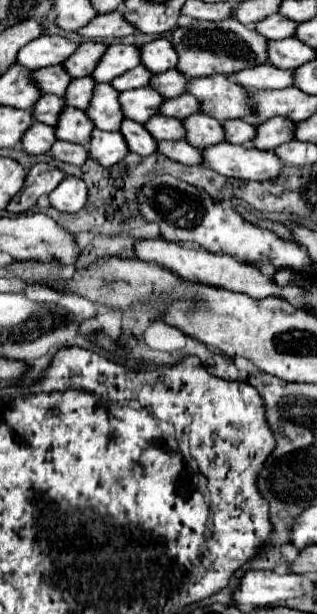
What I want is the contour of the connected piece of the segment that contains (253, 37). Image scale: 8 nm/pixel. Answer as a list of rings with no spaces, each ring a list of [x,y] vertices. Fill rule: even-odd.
[[[225,19],[225,21],[193,21],[187,29],[175,29],[171,39],[175,51],[179,51],[179,71],[187,75],[187,79],[195,77],[209,77],[209,75],[233,75],[243,69],[257,67],[261,63],[269,61],[269,41],[255,29],[247,29],[237,19]]]

